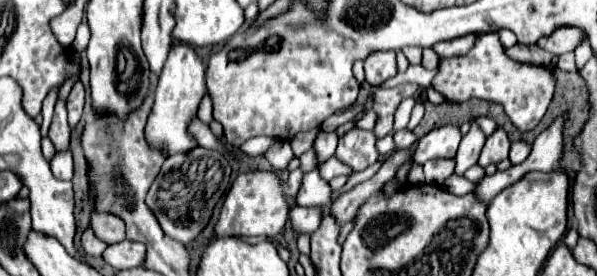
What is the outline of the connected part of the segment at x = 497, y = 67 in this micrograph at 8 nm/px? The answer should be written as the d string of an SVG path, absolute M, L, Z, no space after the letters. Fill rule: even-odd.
M490 32L480 34L472 49L463 57L441 59L439 73L433 79L433 87L443 93L447 101L461 103L471 97L479 97L501 103L519 131L531 131L549 107L555 89L555 79L551 75L551 69L547 67L511 61L503 51L498 33Z

